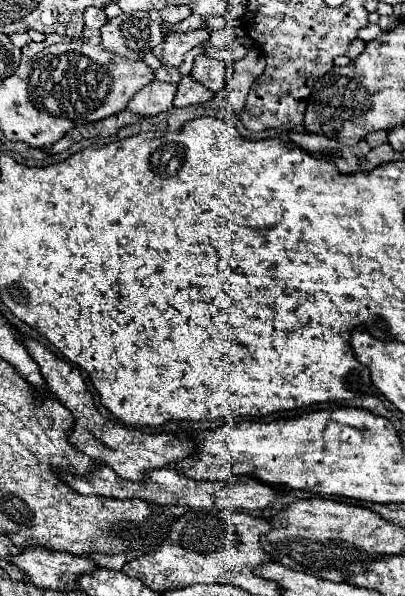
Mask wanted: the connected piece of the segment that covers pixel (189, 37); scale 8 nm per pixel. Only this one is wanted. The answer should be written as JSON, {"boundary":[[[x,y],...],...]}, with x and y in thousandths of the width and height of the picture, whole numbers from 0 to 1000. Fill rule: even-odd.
{"boundary":[[[506,49],[462,52],[462,55],[417,52],[398,69],[398,76],[383,82],[383,89],[407,112],[442,112],[452,106],[452,92],[511,65],[516,65],[516,55]]]}

